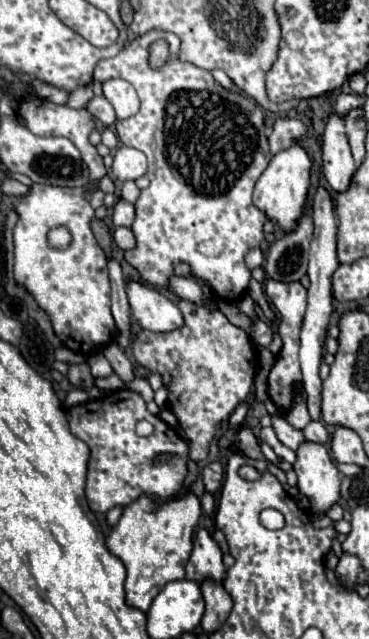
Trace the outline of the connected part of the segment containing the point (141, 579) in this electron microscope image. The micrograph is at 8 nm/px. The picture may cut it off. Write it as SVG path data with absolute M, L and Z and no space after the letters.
M192 490L168 500L142 494L124 508L118 524L110 530L106 546L126 566L128 576L124 586L130 606L148 612L152 600L168 582L184 580L184 566L192 552L192 534L200 512L200 500Z

